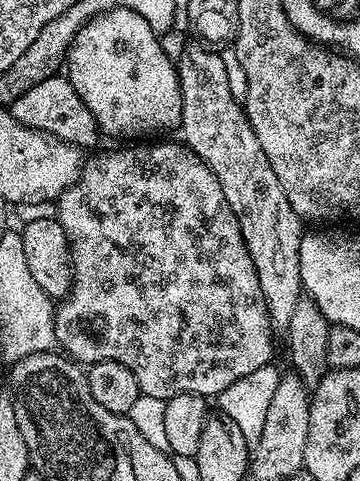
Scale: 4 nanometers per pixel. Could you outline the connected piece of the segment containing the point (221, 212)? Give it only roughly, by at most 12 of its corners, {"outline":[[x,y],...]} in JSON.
{"outline":[[188,146],[55,199],[56,345],[141,393],[274,361],[239,220]]}

